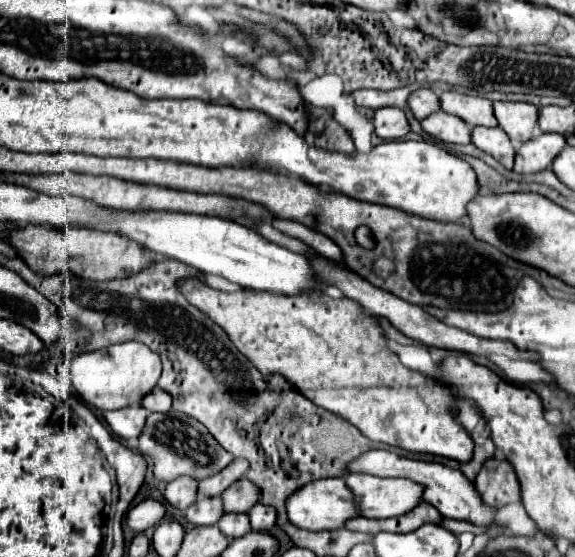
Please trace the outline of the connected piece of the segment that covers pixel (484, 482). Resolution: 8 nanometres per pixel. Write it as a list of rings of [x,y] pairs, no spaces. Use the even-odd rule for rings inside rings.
[[[489,458],[475,478],[475,486],[481,492],[483,502],[501,508],[503,504],[519,502],[519,482],[513,466],[507,460]]]

